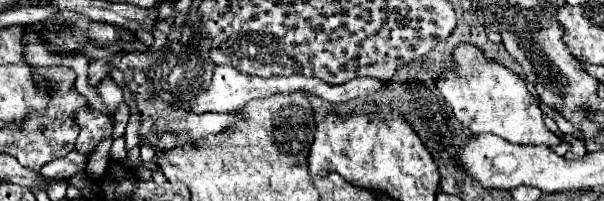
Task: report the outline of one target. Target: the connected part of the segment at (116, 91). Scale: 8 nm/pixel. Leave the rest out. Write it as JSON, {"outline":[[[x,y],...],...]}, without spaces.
{"outline":[[[104,78],[98,86],[96,86],[98,94],[102,96],[104,100],[104,106],[106,106],[106,112],[108,114],[116,114],[118,112],[118,106],[124,102],[124,90],[112,80],[112,78]]]}

